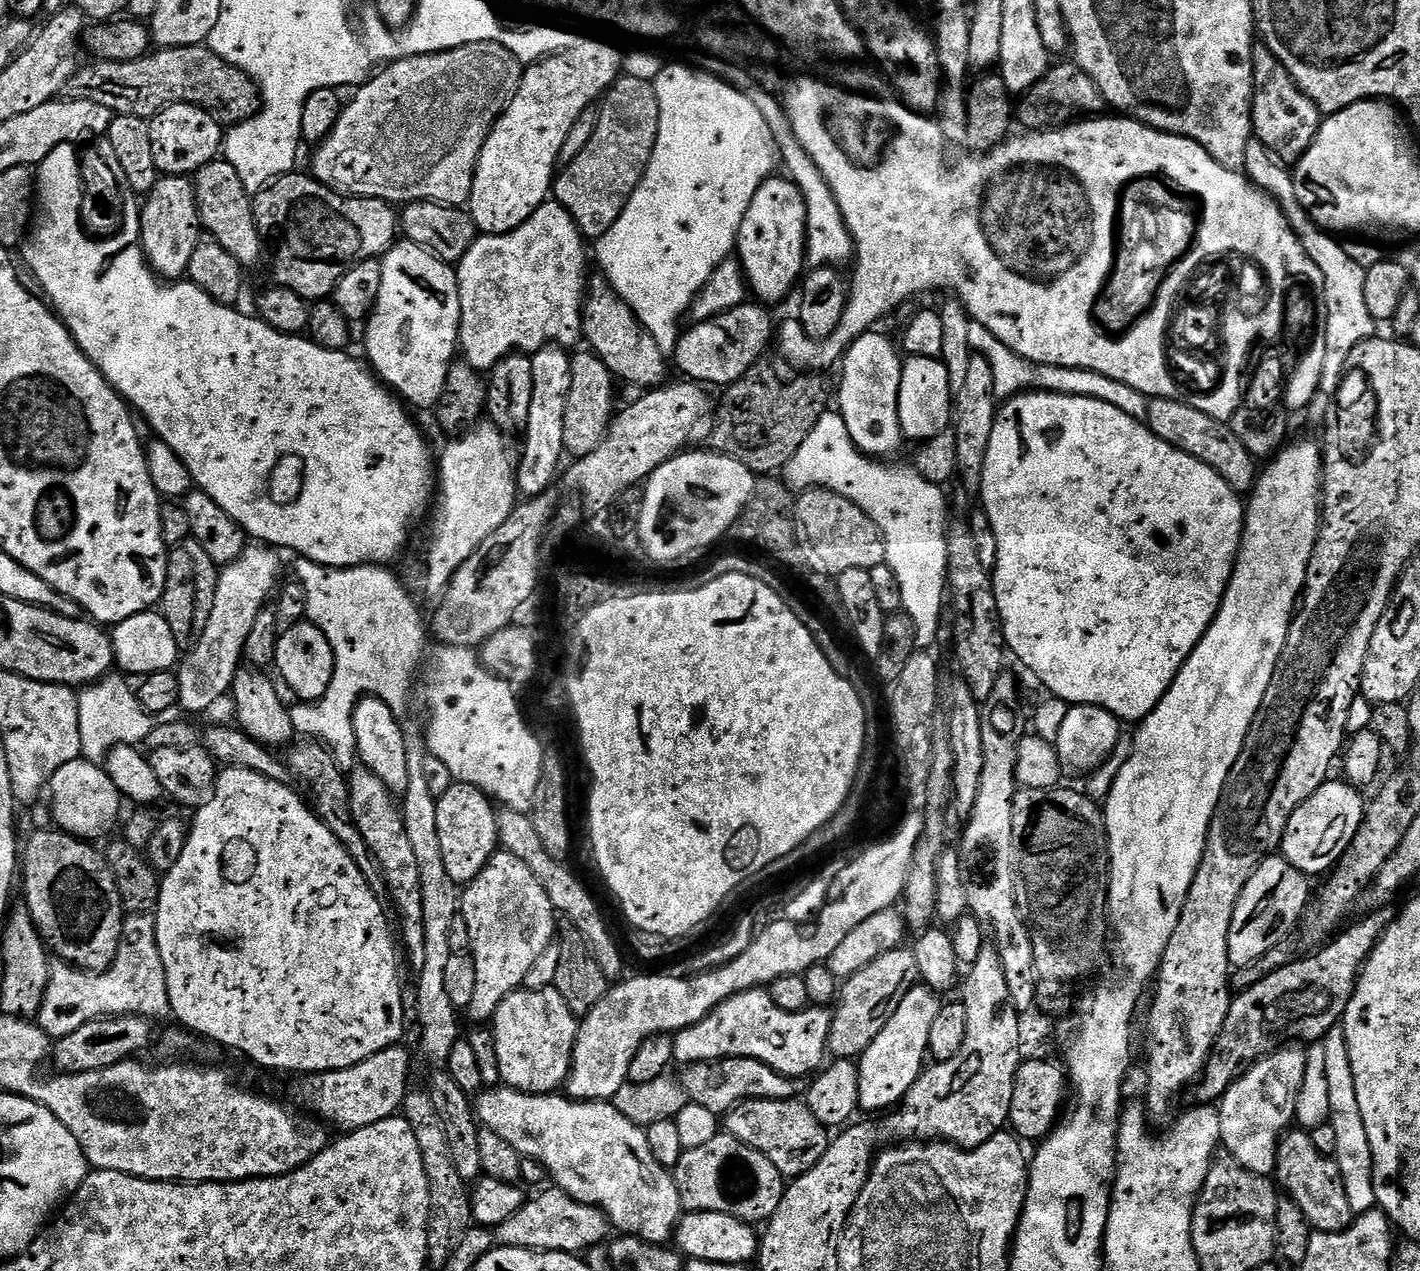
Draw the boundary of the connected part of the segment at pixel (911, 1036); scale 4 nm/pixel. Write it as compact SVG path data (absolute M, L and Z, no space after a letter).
M909 988L898 1010L894 1010L890 1017L890 1022L886 1022L882 1034L878 1034L878 1038L874 1038L874 1042L870 1042L868 1049L858 1057L858 1098L863 1111L883 1113L885 1110L895 1109L903 1101L910 1086L914 1086L914 1082L926 1067L930 1022L934 1022L941 1003L941 997L931 988Z

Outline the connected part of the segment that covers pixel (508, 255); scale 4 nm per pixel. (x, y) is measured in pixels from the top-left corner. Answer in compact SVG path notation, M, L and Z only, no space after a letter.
M545 202L512 232L501 236L477 235L470 250L466 250L459 264L455 265L460 303L458 348L471 368L484 374L502 358L513 354L535 354L549 346L572 350L577 347L576 343L581 343L582 313L589 279L588 260L590 264L584 244L585 237L577 230L576 223L555 202Z

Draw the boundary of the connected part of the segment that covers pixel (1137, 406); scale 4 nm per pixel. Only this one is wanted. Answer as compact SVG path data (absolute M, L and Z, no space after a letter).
M972 322L969 326L969 346L977 356L984 356L986 362L994 372L994 394L997 401L1007 402L1013 396L1022 392L1039 390L1042 392L1056 392L1062 396L1085 396L1102 402L1110 402L1110 406L1118 406L1122 414L1130 414L1130 418L1143 421L1148 415L1149 397L1144 393L1134 390L1117 380L1106 378L1097 372L1088 372L1085 368L1063 368L1062 366L1050 366L1049 364L1032 364L1029 360L1023 360L1012 348L1007 348L986 326Z

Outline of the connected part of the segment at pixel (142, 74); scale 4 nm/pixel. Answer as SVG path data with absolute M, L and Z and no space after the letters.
M207 47L195 48L164 48L153 51L141 60L109 64L107 62L92 62L89 68L81 67L64 88L63 95L70 100L96 102L98 106L106 106L118 116L133 116L149 121L156 113L175 104L189 104L208 112L221 126L233 126L252 117L258 108L258 96L254 91L252 80L242 72L229 66L219 57L213 55Z

